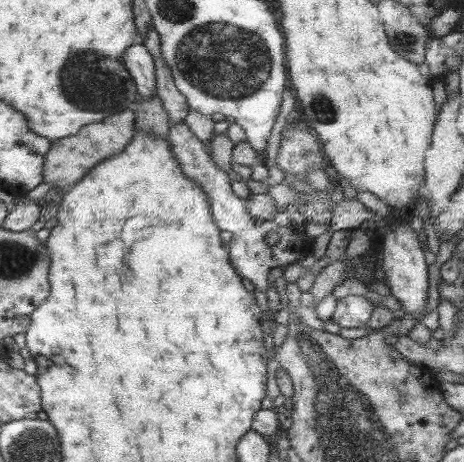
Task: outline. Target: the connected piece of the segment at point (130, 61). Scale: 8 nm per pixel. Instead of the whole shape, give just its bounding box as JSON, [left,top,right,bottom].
[123,41,156,98]

